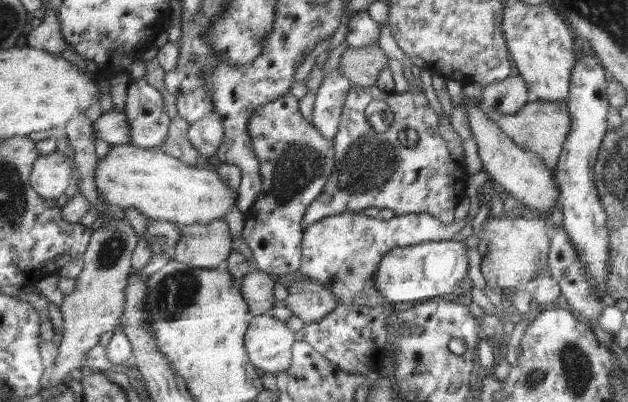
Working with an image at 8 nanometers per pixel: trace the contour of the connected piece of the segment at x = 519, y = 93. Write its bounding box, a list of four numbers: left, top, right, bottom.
[482,72,529,114]

